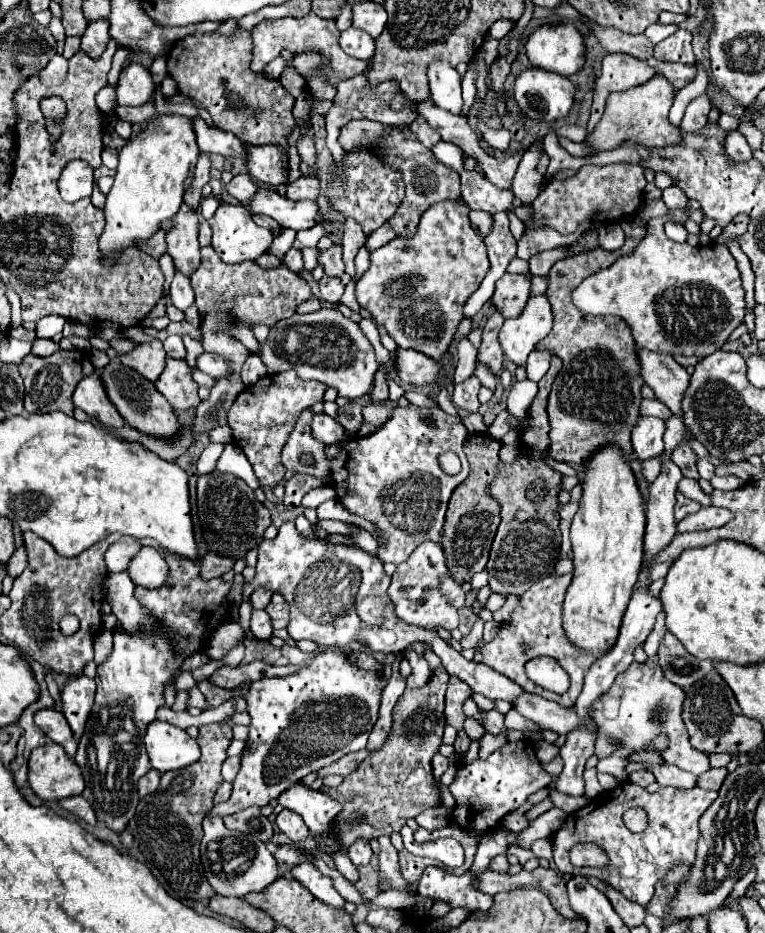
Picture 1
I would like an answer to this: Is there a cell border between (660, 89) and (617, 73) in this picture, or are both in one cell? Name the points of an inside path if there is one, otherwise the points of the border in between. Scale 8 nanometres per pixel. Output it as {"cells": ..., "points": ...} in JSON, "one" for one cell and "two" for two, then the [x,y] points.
{"cells":"two","points":[[596,126],[604,115],[607,99],[613,93],[646,85],[646,82],[649,82],[655,75]]}

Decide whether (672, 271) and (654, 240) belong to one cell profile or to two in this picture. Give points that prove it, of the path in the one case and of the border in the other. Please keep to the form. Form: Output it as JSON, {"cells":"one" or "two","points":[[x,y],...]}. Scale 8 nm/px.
{"cells":"one","points":[[658,257]]}

